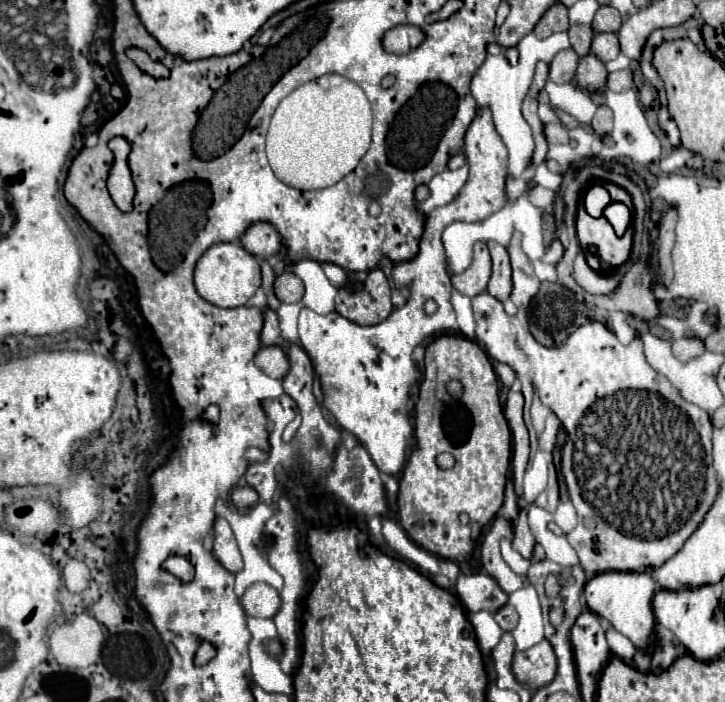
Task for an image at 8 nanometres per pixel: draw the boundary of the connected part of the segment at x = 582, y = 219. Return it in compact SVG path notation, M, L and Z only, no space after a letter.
M578 204L576 212L576 232L582 248L594 244L598 248L598 256L588 254L588 264L592 270L606 274L616 266L624 264L630 256L632 248L632 230L628 230L622 238L614 234L612 224L606 218L592 218L582 204Z

